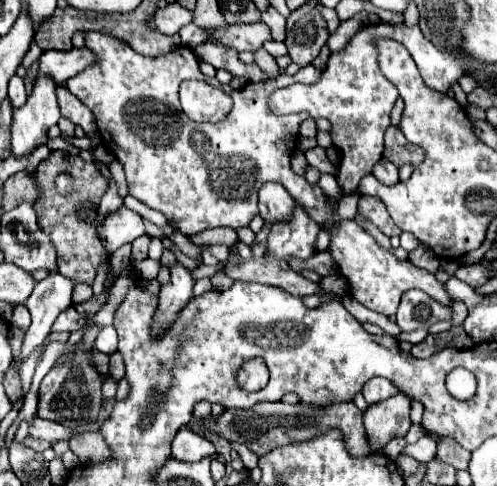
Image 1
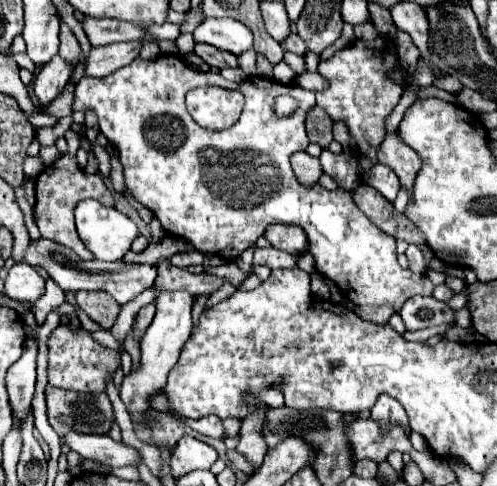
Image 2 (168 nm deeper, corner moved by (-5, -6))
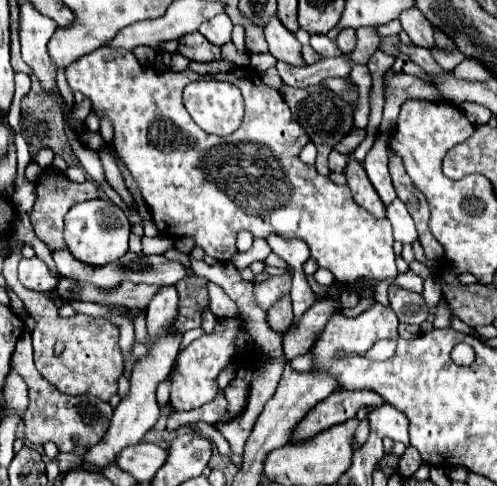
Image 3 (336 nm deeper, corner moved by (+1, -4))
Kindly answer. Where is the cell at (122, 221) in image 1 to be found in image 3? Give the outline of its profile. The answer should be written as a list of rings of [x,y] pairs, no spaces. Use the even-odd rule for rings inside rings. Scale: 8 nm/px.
[[[104,198],[88,200],[72,206],[70,212],[66,214],[64,240],[72,256],[78,258],[80,262],[86,262],[92,266],[104,266],[108,262],[114,262],[116,258],[128,252],[128,236],[130,236],[130,224],[124,212],[116,204],[110,204],[110,200],[104,200]]]

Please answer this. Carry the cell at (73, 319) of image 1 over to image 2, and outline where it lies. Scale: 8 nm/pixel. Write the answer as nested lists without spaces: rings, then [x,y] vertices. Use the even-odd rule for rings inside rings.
[[[96,331],[92,332],[92,337],[100,342],[102,345],[114,349],[119,350],[120,345],[118,344],[117,340],[114,338],[114,336],[111,334],[110,331]]]

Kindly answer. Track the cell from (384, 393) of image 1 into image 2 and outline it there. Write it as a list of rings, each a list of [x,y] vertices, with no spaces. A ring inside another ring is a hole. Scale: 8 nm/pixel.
[[[380,396],[378,402],[372,408],[372,418],[376,418],[380,422],[380,428],[388,428],[388,426],[404,426],[404,432],[408,434],[408,416],[406,410],[402,408],[402,404],[390,396]]]

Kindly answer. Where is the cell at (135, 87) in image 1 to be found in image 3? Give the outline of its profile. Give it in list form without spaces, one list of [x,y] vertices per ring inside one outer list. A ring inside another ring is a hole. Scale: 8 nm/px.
[[[98,48],[86,56],[82,56],[80,60],[76,60],[74,64],[70,64],[66,68],[66,80],[68,80],[68,86],[72,88],[72,92],[82,92],[90,102],[92,102],[92,110],[96,112],[96,116],[102,120],[102,118],[108,118],[112,122],[112,128],[114,128],[114,142],[112,142],[112,148],[118,152],[118,156],[122,158],[122,162],[126,164],[126,168],[130,170],[134,182],[138,184],[140,188],[140,194],[144,198],[144,202],[148,204],[150,212],[152,212],[152,220],[158,228],[158,232],[162,236],[168,236],[168,238],[182,238],[182,236],[190,236],[194,238],[196,246],[202,248],[208,256],[220,260],[220,262],[228,262],[232,260],[232,256],[236,254],[236,236],[240,230],[248,230],[252,232],[256,238],[266,238],[270,232],[276,232],[280,236],[286,236],[286,238],[302,238],[308,246],[310,246],[310,256],[318,262],[320,268],[326,268],[334,274],[336,282],[344,284],[344,286],[352,286],[356,284],[358,280],[376,280],[376,282],[382,282],[382,280],[390,280],[390,278],[396,278],[398,276],[398,268],[396,268],[396,262],[394,262],[394,252],[392,252],[392,244],[394,244],[394,238],[392,238],[392,226],[388,222],[388,218],[384,220],[376,220],[372,218],[372,214],[368,214],[362,206],[356,206],[356,202],[352,200],[350,196],[350,190],[348,186],[338,186],[334,182],[330,182],[328,178],[320,176],[316,172],[314,166],[306,166],[298,160],[298,152],[308,144],[308,134],[304,132],[304,128],[300,128],[300,124],[292,118],[290,114],[290,108],[288,104],[284,102],[284,98],[278,94],[278,90],[266,86],[262,82],[262,76],[258,72],[254,72],[252,68],[234,68],[232,72],[226,72],[226,74],[218,74],[218,76],[212,76],[212,78],[218,78],[218,80],[226,80],[226,82],[232,82],[236,84],[240,90],[242,90],[242,96],[244,96],[244,102],[246,102],[246,114],[244,114],[244,122],[240,124],[240,128],[230,134],[230,136],[214,136],[214,134],[208,134],[204,132],[194,120],[190,120],[190,114],[186,112],[184,104],[182,104],[182,90],[192,82],[192,80],[198,80],[198,74],[190,68],[182,70],[182,72],[174,72],[174,70],[156,70],[154,66],[142,66],[136,56],[132,52],[116,52],[112,54],[112,50],[104,50]]]

